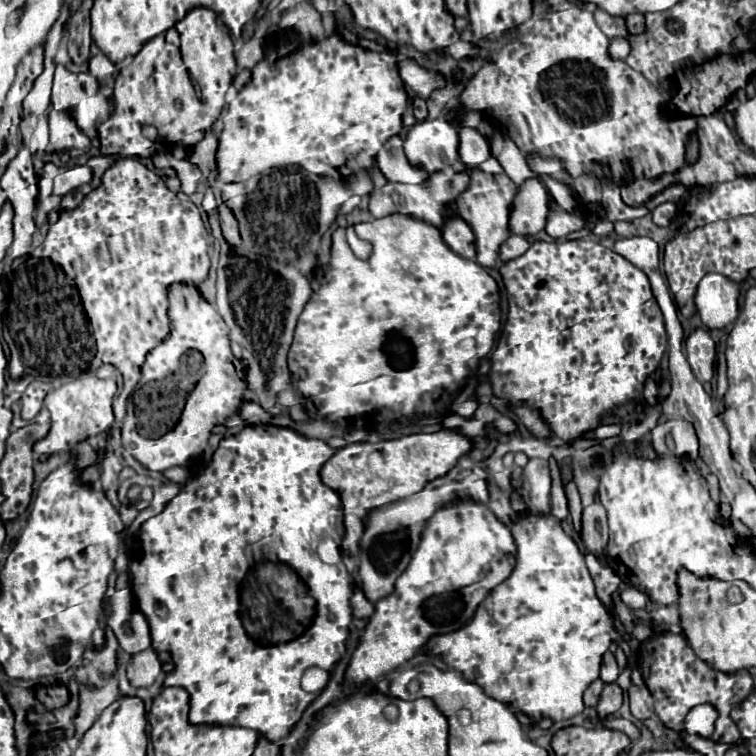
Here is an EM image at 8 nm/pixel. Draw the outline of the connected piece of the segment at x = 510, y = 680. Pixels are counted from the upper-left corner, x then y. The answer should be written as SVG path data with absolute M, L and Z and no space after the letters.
M551 514L521 516L513 522L511 532L517 544L513 574L489 592L467 626L429 638L427 650L429 654L441 656L449 668L461 672L465 680L479 684L487 696L509 708L521 710L533 720L543 716L551 720L567 720L583 712L583 692L595 678L599 678L601 658L611 642L618 643L629 661L634 656L629 644L614 628L607 608L597 598L585 558L575 540L563 530L561 522Z

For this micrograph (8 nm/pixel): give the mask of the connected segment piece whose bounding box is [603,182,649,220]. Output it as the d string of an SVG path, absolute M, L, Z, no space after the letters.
M611 182L603 184L603 206L607 210L607 220L631 220L631 218L641 218L649 214L645 206L639 206L639 208L627 206L619 196L619 188L613 186Z

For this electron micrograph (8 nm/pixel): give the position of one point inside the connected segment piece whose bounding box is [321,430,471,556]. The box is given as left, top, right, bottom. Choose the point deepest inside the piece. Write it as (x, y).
(366, 476)

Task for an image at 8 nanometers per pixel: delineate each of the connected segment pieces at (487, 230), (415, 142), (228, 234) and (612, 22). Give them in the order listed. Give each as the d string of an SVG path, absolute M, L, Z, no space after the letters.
M473 170L473 172L469 172L469 178L471 178L471 182L467 186L467 192L457 196L449 206L451 206L451 212L457 214L459 218L463 218L475 234L475 246L479 244L475 260L479 260L481 266L491 268L497 264L499 246L509 238L507 218L509 218L511 202L513 202L518 188L506 174L493 176L493 174L487 174L481 170Z
M451 116L437 120L423 120L411 126L403 144L407 158L419 162L425 170L439 172L459 160L459 126Z
M219 204L217 210L219 210L219 222L221 222L221 230L223 230L223 236L225 236L227 244L239 246L241 238L239 238L239 228L237 228L235 216L231 214L231 210L225 204Z
M595 10L595 20L607 38L623 36L623 18L609 16L605 10Z

